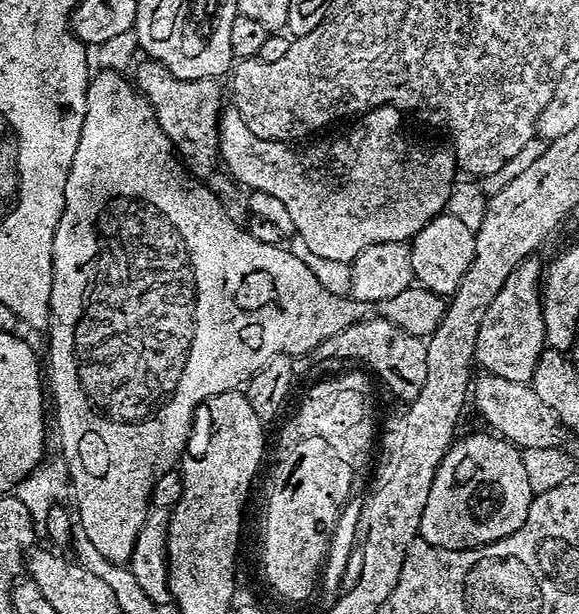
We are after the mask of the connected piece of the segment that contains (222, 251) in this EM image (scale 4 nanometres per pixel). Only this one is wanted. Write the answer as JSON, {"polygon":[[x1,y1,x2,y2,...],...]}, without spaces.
{"polygon":[[102,72,95,75,90,81,90,88,86,91,86,113,84,114,84,124,80,130,80,142,76,146,76,154,72,158,72,166,68,170,68,178,64,186,64,210,60,222,56,226,56,234,52,242,52,294,50,295,50,323,48,325,48,333,50,332,50,378,48,374,48,388,54,391,54,408,52,404,52,412,58,415,58,440,62,443,62,456,64,467,68,473,68,484,72,489,72,496,74,492,74,504,78,507,78,520,80,523,80,530,88,538,88,542,92,542,92,546,96,546,96,550,100,550,100,554,113,562,113,564,125,565,129,561,134,543,136,542,136,534,140,530,140,526,144,526,146,521,146,514,152,504,152,493,154,484,166,472,171,471,179,463,180,457,186,451,186,439,190,436,190,428,194,425,194,410,200,406,200,402,204,402,208,398,212,398,221,392,232,392,241,389,246,381,251,376,255,376,270,361,273,356,288,356,291,358,299,358,305,354,313,353,315,348,318,348,327,340,336,334,340,334,342,330,359,324,362,320,369,320,371,317,377,315,381,319,388,321,389,324,394,324,400,330,404,330,412,336,421,338,429,338,433,335,439,323,442,321,442,316,446,313,447,301,436,295,434,292,428,291,427,288,421,286,411,286,408,290,404,290,404,294,400,294,391,300,385,300,377,304,376,308,373,304,364,304,346,296,337,296,322,287,322,283,316,278,316,274,312,274,312,270,306,265,305,259,300,255,293,256,290,252,285,252,282,246,278,244,265,244,264,242,256,242,256,238,252,238,252,234,241,224,233,224,228,222,228,214,224,214,224,210,220,206,220,202,210,193,209,187,205,183,199,182,186,171,181,159,176,155,173,144,170,140,163,135,162,131,158,129,158,120,154,116,154,111,150,105,146,103,145,99,136,91,135,85,130,84,125,79,125,75,117,73]]}

